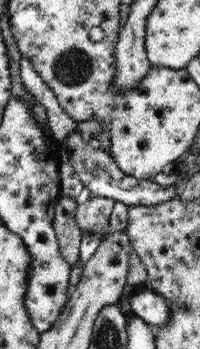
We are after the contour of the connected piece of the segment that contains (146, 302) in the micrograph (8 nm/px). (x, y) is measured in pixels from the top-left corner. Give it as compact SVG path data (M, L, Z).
M142 291L131 294L128 303L132 306L132 313L150 324L164 324L168 320L168 301L162 295L152 291Z

